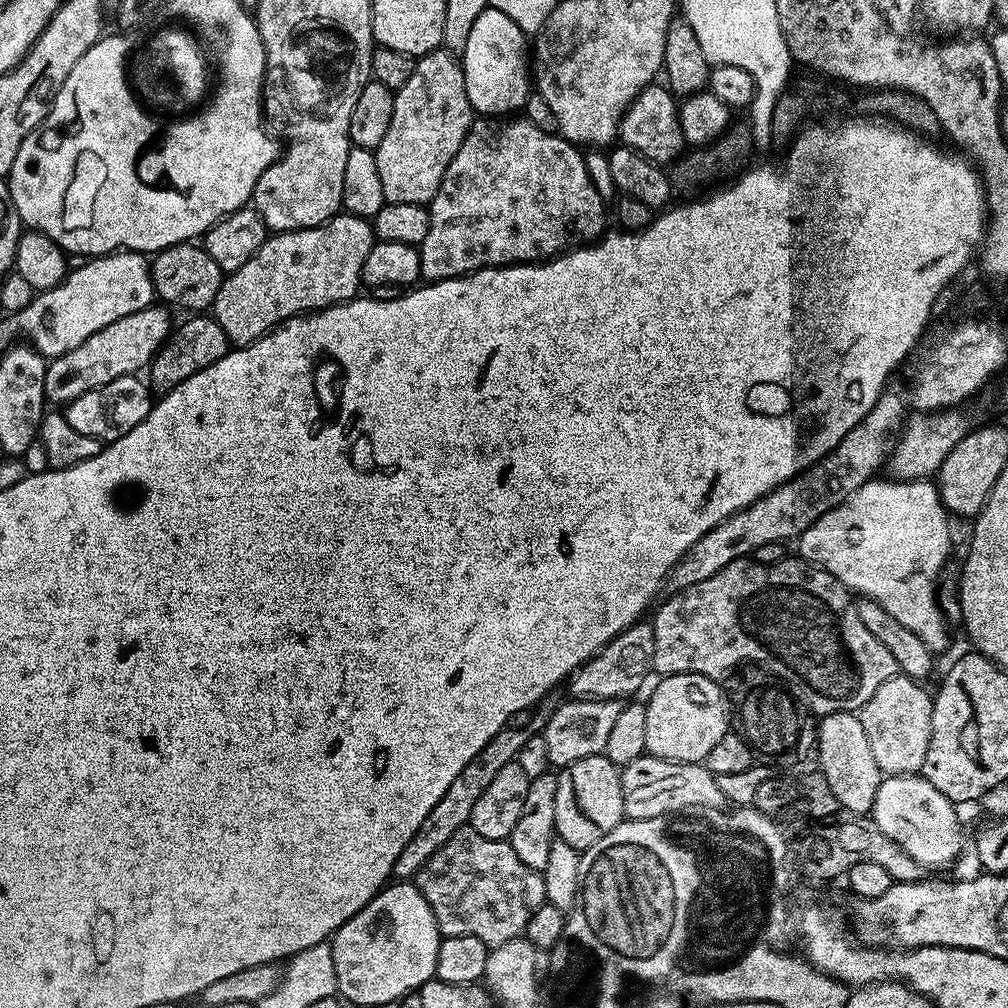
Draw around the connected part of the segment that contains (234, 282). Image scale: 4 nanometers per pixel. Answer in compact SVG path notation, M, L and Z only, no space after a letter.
M337 214L326 223L313 228L269 235L254 258L246 262L246 266L238 266L238 270L223 277L221 288L210 307L211 315L228 335L229 345L243 346L253 344L260 336L271 332L276 325L283 324L292 316L311 314L335 304L344 304L353 299L359 293L356 291L362 288L362 262L366 262L366 254L370 254L373 243L371 223L365 217L347 214Z

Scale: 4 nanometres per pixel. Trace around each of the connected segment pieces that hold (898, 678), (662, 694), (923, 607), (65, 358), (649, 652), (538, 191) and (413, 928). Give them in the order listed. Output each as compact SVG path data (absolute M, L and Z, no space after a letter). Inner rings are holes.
M897 674L892 676L870 697L858 710L862 730L866 730L866 742L870 742L870 750L874 754L874 762L878 762L881 773L890 776L907 776L919 773L926 758L926 750L930 746L930 730L932 729L932 696L924 689L923 683L910 676Z
M674 674L655 681L656 689L646 700L646 746L645 753L670 762L699 764L710 749L729 731L728 700L717 681L710 676Z
M880 479L866 481L846 502L822 514L822 518L818 518L818 522L814 522L798 538L799 555L808 563L829 572L853 593L881 604L886 614L894 614L906 630L914 630L914 634L926 642L930 651L940 654L948 644L948 628L944 625L946 617L940 611L938 599L938 581L941 579L940 571L948 560L948 547L952 544L952 536L948 533L949 513L940 500L939 487L931 479Z
M153 306L146 310L137 310L135 314L126 314L126 318L118 318L118 322L110 322L110 326L102 326L98 334L90 334L82 346L74 346L66 354L55 357L45 370L45 401L52 406L67 406L74 398L86 394L86 390L94 390L98 386L106 386L106 382L114 382L114 378L137 375L152 363L158 349L168 339L168 333L174 327L174 319L164 306Z
M637 622L623 628L597 656L591 656L570 677L571 695L586 700L632 698L652 672L654 630L651 623ZM628 696L628 697L624 697Z
M500 118L473 119L462 146L458 146L458 154L454 154L454 158L442 178L442 186L438 190L438 194L434 194L427 209L430 214L430 230L418 247L422 258L420 275L428 282L455 280L458 276L467 276L469 272L480 272L484 268L502 268L506 264L531 264L551 260L553 256L559 256L562 252L593 243L605 231L604 211L606 211L606 205L598 194L598 190L594 190L594 182L590 182L590 174L586 170L586 162L584 161L584 152L556 132L538 130L538 126L531 124L527 118L512 118L507 122Z
M389 883L331 937L339 995L358 1006L383 1007L399 1000L435 977L441 939L433 911L415 883Z

